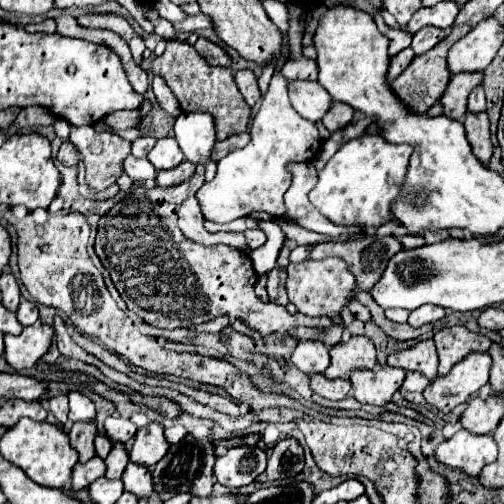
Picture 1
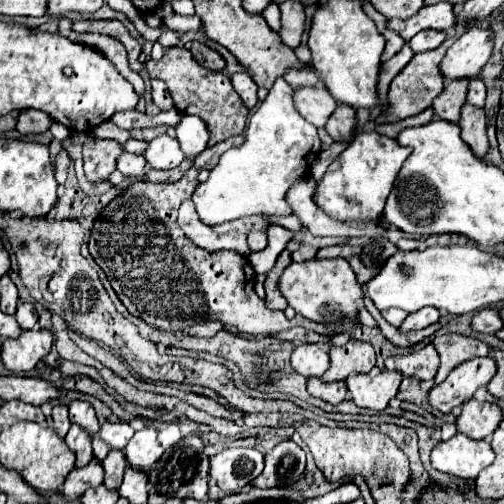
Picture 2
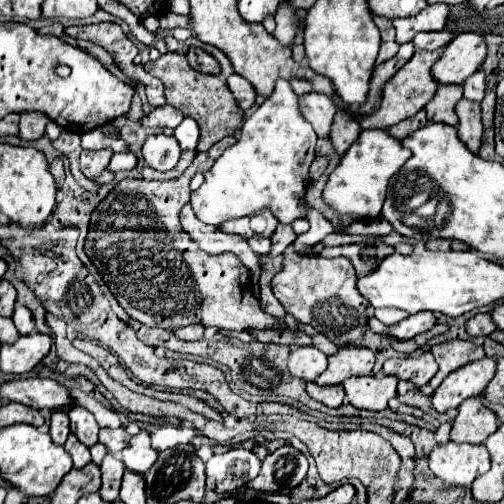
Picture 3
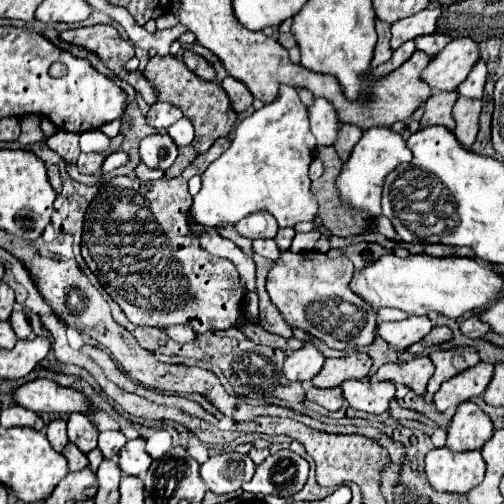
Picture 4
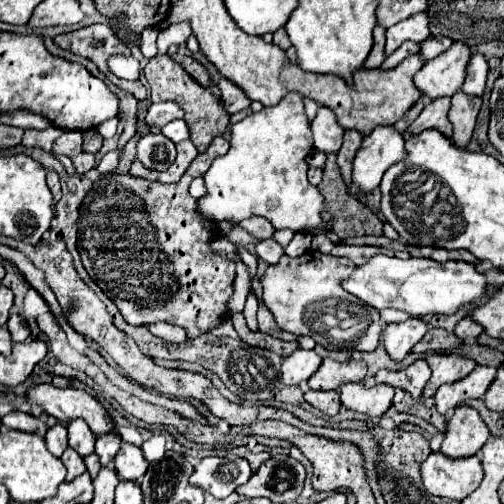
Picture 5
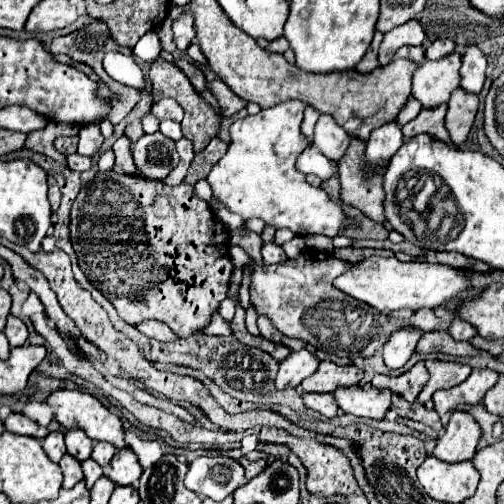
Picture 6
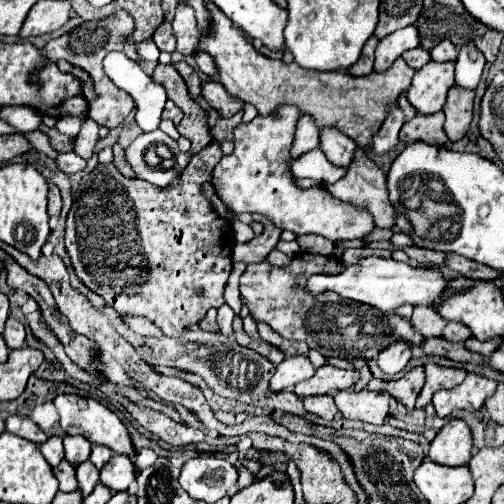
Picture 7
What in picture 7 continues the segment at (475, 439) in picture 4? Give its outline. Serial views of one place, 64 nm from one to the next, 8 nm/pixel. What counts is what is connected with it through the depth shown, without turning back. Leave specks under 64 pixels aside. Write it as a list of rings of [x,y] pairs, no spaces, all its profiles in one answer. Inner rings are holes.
[[[448,420],[430,442],[426,458],[444,466],[464,466],[470,460],[472,434],[464,420]]]

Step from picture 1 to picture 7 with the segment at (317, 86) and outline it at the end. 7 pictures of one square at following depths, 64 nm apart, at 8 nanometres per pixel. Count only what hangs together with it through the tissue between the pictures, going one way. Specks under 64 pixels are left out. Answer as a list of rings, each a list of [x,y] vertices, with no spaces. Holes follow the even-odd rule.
[[[324,128],[320,136],[320,150],[326,154],[328,162],[340,168],[348,168],[356,152],[356,142],[342,132],[336,132],[334,128]]]

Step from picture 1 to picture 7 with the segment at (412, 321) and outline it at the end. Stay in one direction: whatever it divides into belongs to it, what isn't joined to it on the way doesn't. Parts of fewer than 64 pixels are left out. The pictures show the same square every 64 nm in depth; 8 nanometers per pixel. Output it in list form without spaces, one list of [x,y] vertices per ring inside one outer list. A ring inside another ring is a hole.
[[[394,342],[392,346],[388,346],[386,350],[380,352],[378,356],[378,366],[382,372],[390,374],[390,376],[396,376],[404,370],[404,366],[408,364],[410,360],[410,354],[412,348],[408,348],[408,344],[400,344],[400,342]]]

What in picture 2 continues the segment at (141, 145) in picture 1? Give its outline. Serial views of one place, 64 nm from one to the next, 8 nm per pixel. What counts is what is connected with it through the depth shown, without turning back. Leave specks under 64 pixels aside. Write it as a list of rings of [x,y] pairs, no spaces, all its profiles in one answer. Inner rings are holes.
[[[130,139],[123,144],[125,152],[129,152],[136,155],[143,155],[147,147],[148,142],[139,141],[135,139]]]

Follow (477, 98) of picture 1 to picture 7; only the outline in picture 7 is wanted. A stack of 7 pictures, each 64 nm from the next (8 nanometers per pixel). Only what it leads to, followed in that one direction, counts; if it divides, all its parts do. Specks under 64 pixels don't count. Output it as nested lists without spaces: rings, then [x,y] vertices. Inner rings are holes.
[[[472,42],[464,44],[460,48],[460,54],[458,54],[458,60],[456,60],[456,72],[454,72],[456,84],[474,90],[480,82],[484,64],[486,64],[486,60],[484,60],[482,52],[478,52],[478,48]]]

